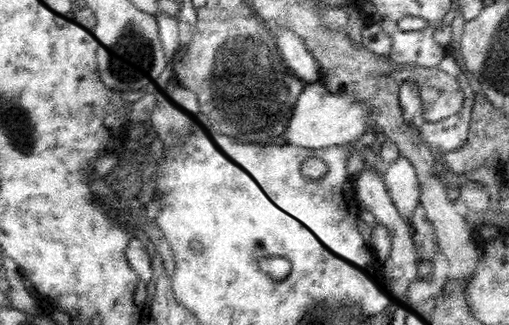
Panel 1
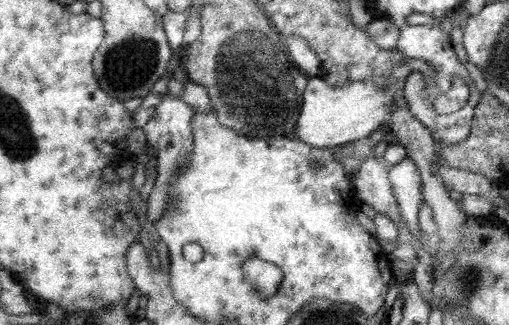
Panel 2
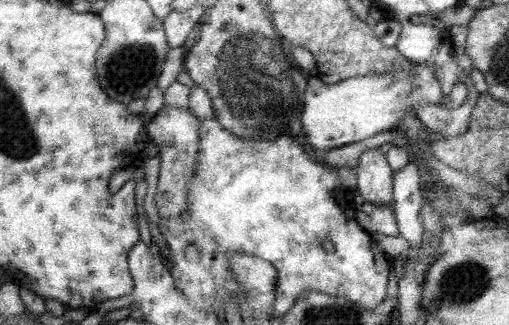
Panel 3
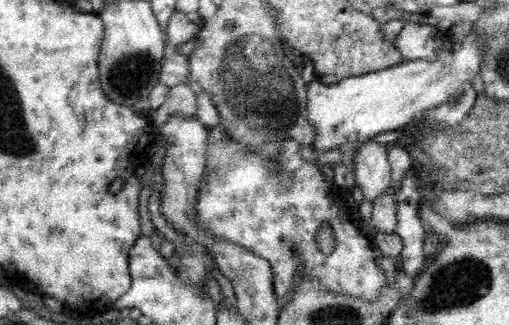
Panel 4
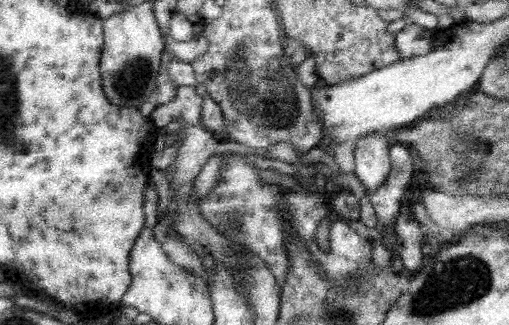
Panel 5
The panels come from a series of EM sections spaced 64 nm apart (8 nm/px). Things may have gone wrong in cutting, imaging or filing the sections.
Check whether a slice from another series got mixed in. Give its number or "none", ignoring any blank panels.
none

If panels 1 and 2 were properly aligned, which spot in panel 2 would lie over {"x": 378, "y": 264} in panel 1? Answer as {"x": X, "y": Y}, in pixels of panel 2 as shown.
{"x": 385, "y": 257}

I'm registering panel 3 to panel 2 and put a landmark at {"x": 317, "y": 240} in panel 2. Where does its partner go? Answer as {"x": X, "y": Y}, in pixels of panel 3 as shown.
{"x": 317, "y": 240}

